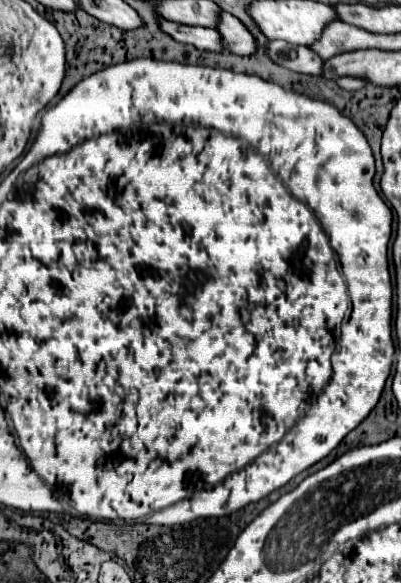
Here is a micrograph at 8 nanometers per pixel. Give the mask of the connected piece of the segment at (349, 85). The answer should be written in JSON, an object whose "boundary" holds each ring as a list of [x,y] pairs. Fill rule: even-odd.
{"boundary":[[[339,77],[337,83],[339,83],[339,87],[349,89],[349,91],[359,91],[359,89],[363,89],[367,85],[365,79],[357,79],[357,77]]]}

